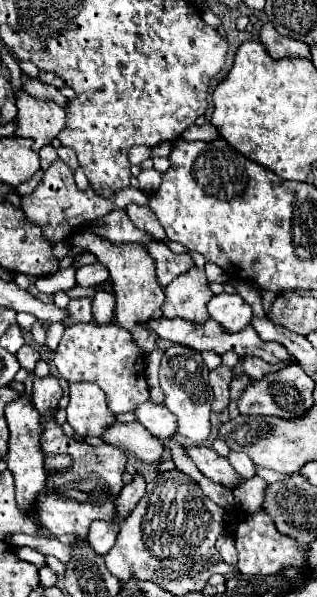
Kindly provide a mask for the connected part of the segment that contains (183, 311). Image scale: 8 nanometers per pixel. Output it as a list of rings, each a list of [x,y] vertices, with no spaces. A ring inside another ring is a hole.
[[[193,267],[191,271],[179,275],[179,279],[169,283],[163,291],[163,317],[181,317],[193,323],[205,323],[209,319],[207,303],[213,297],[213,293],[209,289],[205,269]]]

